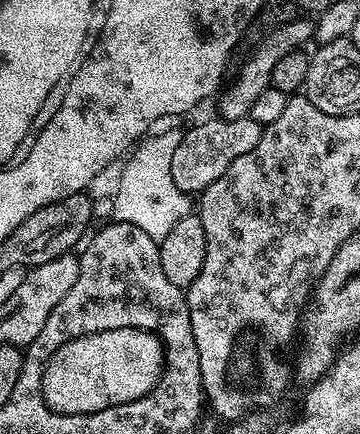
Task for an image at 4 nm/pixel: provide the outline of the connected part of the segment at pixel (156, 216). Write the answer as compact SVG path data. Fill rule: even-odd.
M166 130L163 134L156 135L155 138L147 137L133 151L135 154L131 153L125 159L126 167L123 168L122 175L118 178L118 191L113 191L112 194L115 204L113 217L120 222L136 224L136 228L144 228L144 232L148 232L148 236L152 236L157 243L162 242L164 236L168 236L168 232L172 232L172 228L179 220L184 220L184 216L188 216L192 212L191 195L180 192L180 188L176 188L176 180L172 180L172 152L176 152L179 137L179 131L174 130Z

